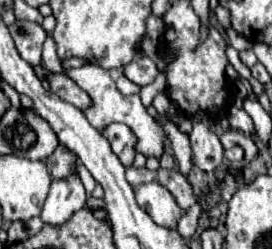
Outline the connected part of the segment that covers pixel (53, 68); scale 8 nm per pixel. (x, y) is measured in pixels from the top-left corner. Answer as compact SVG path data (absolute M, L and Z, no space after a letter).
M49 36L43 44L42 63L51 74L61 74L61 72L63 72L61 60L59 60L59 56L55 54L55 40L53 40L51 36Z

